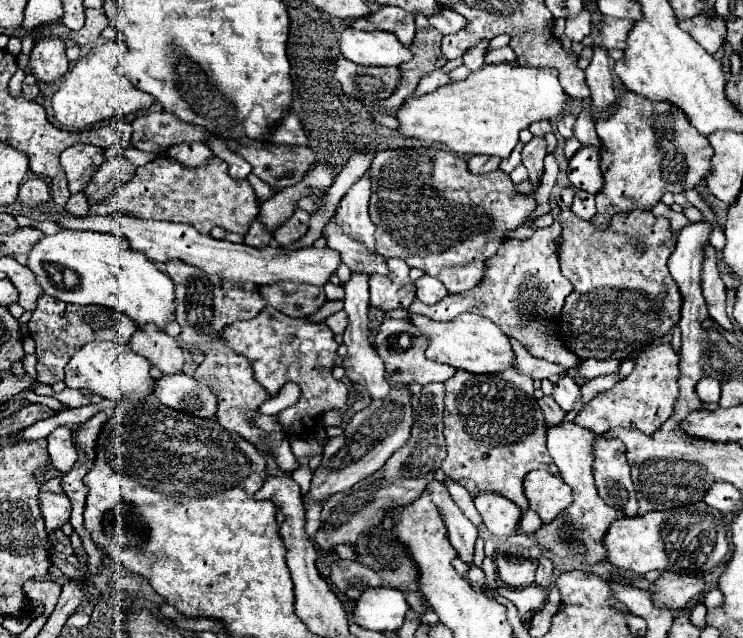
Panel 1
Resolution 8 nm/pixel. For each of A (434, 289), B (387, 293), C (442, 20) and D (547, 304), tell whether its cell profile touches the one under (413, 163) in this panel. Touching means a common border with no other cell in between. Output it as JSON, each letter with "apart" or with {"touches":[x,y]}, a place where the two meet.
{"A":{"touches":[439,281]},"B":{"touches":[401,259]},"C":"apart","D":{"touches":[483,273]}}

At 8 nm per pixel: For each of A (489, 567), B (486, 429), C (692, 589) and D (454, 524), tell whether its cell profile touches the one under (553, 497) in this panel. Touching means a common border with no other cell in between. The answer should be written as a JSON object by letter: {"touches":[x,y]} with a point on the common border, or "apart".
{"A":"apart","B":{"touches":[527,474]},"C":"apart","D":"apart"}

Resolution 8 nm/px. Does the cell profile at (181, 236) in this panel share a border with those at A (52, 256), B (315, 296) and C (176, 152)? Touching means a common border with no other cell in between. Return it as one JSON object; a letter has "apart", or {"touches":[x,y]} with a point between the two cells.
{"A":{"touches":[119,235]},"B":{"touches":[292,281]},"C":"apart"}

